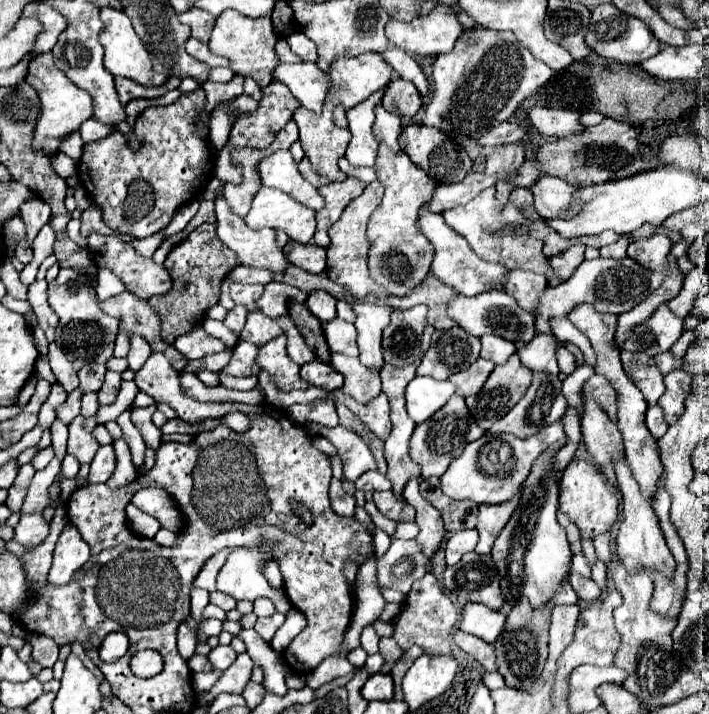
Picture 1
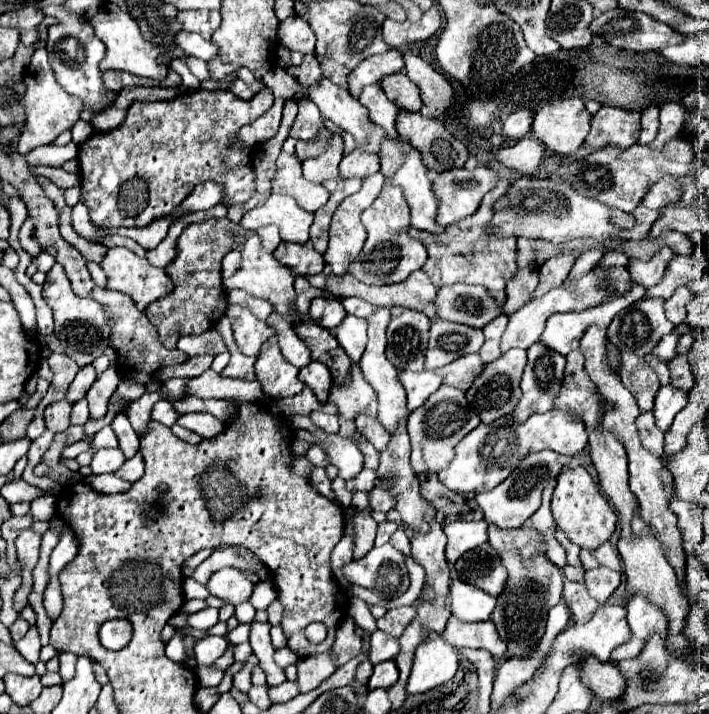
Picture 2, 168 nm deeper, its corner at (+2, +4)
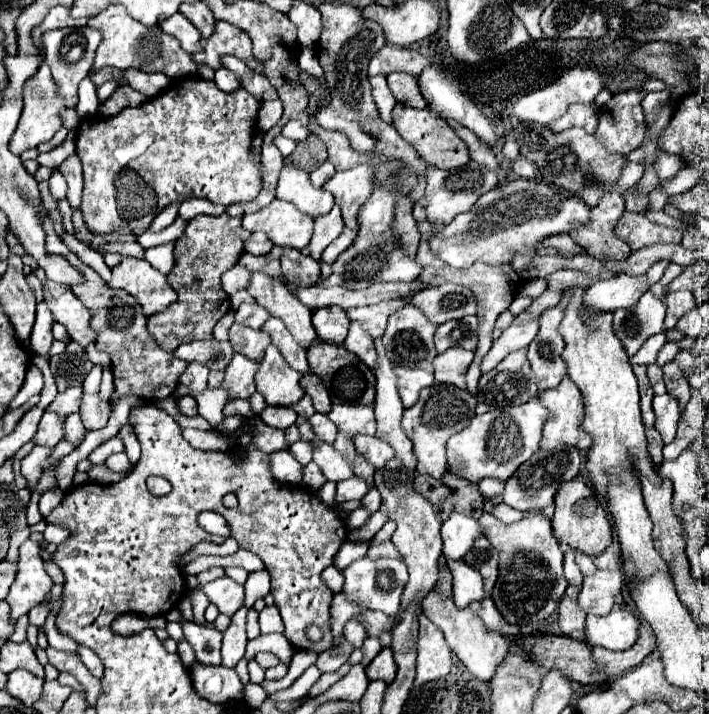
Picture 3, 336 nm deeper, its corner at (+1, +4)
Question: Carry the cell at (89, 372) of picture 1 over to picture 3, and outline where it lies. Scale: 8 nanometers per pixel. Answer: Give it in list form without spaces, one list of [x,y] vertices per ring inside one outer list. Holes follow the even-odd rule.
[[[80,385],[78,387],[68,387],[64,393],[58,393],[56,399],[46,409],[68,417],[72,413],[78,413],[80,399],[82,399],[82,387]]]

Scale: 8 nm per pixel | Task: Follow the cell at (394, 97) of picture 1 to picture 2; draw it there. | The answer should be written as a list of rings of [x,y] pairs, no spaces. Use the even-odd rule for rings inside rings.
[[[393,73],[381,81],[383,91],[389,101],[393,101],[399,109],[405,111],[419,111],[421,109],[421,95],[415,83],[405,73]]]

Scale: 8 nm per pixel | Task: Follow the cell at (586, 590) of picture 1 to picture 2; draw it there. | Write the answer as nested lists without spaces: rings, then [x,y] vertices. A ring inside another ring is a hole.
[[[565,579],[563,599],[565,599],[575,623],[585,623],[593,615],[593,611],[597,611],[597,607],[599,607],[599,603],[585,591],[585,583],[569,581],[569,579]]]

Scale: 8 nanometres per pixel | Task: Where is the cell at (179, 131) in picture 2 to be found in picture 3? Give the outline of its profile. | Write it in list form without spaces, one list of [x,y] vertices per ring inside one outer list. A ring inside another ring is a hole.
[[[186,77],[186,79],[180,79],[176,85],[172,85],[168,91],[164,91],[162,95],[148,99],[140,107],[128,107],[122,113],[118,113],[114,117],[106,117],[106,119],[96,117],[86,127],[84,127],[84,119],[82,119],[82,123],[78,127],[78,135],[76,135],[76,155],[80,157],[80,161],[84,165],[84,195],[82,195],[80,209],[84,213],[86,227],[92,233],[114,233],[116,231],[116,233],[142,235],[152,223],[152,221],[146,221],[146,219],[154,219],[156,213],[160,213],[164,207],[168,207],[174,201],[184,201],[184,199],[190,199],[190,197],[204,197],[204,199],[210,199],[212,203],[232,205],[232,203],[244,203],[244,201],[254,199],[262,189],[260,163],[254,163],[254,157],[252,157],[252,151],[250,151],[252,149],[252,129],[256,127],[258,107],[260,107],[260,101],[256,101],[244,87],[238,87],[232,93],[224,93],[216,87],[214,81],[206,81],[202,77]]]

